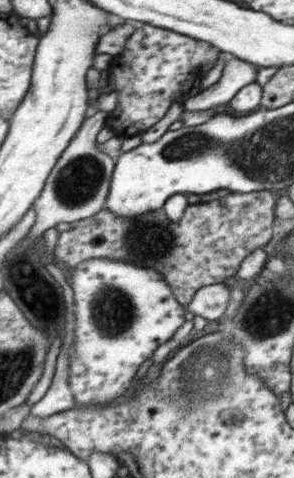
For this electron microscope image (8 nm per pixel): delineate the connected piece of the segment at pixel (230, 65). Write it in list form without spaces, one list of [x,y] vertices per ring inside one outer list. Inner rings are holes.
[[[230,57],[222,69],[221,78],[212,86],[183,101],[183,111],[205,111],[229,103],[246,85],[256,82],[258,65]]]

